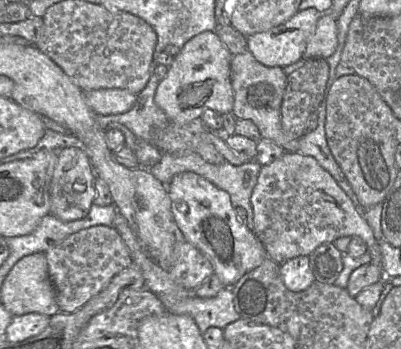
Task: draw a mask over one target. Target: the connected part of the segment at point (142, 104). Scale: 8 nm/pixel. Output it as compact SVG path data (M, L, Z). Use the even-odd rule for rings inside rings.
M151 74L144 89L137 94L137 99L130 110L111 115L95 115L97 124L105 129L110 123L118 122L129 128L137 137L147 143L155 129L164 128L169 124L169 118L155 103L155 92L159 80Z

